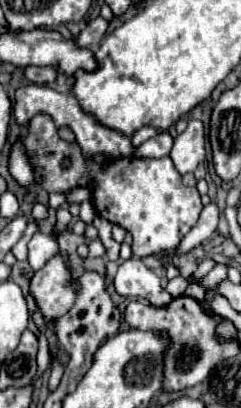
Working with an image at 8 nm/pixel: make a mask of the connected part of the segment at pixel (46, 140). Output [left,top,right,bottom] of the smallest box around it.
[24,115,202,257]

